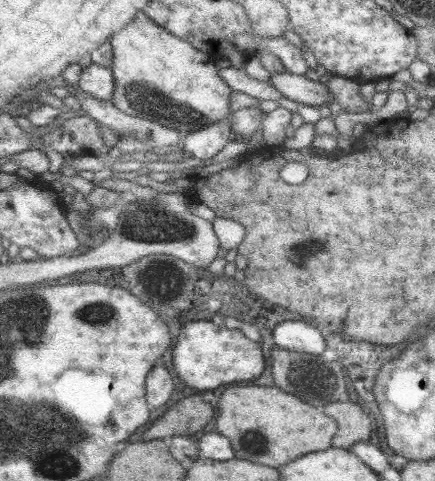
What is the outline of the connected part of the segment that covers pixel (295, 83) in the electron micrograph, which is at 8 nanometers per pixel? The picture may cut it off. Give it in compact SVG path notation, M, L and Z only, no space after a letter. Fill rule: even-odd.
M273 72L270 82L288 99L300 106L307 105L319 108L324 104L335 105L334 94L328 89L328 83L311 80L307 76L292 72Z

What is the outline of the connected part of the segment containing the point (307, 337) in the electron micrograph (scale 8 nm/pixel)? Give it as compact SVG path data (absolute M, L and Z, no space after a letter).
M287 320L275 328L273 334L275 344L287 350L301 351L311 354L323 354L327 342L319 328L303 322L303 320Z

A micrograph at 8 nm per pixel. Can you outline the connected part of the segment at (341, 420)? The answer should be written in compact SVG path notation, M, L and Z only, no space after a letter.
M333 402L325 406L325 412L338 423L339 430L332 447L350 450L353 444L369 440L373 432L373 420L355 402Z

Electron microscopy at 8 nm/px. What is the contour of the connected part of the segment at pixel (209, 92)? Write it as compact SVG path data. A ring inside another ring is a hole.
M144 10L139 13L133 21L127 23L123 29L121 29L115 36L110 38L109 42L113 49L114 56L113 66L110 68L113 71L115 77L115 88L112 94L112 103L115 106L118 106L123 112L130 114L131 116L138 116L139 118L144 118L145 120L151 120L153 122L160 122L169 128L174 128L179 130L184 136L190 132L205 128L218 120L226 119L227 117L233 116L231 110L229 110L229 104L231 104L231 91L232 88L227 84L225 78L219 72L218 69L218 60L215 56L211 56L202 50L199 50L198 47L193 46L190 42L187 42L187 39L175 36L171 31L168 31L166 28L159 26L158 22L155 22L154 19L150 17ZM169 88L179 88L179 96L171 96Z

